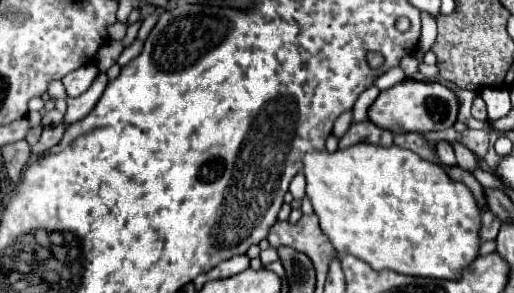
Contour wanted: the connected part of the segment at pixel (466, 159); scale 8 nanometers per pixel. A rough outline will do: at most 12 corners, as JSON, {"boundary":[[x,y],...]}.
{"boundary":[[449,142],[455,150],[457,164],[473,170],[475,156],[459,142]]}

